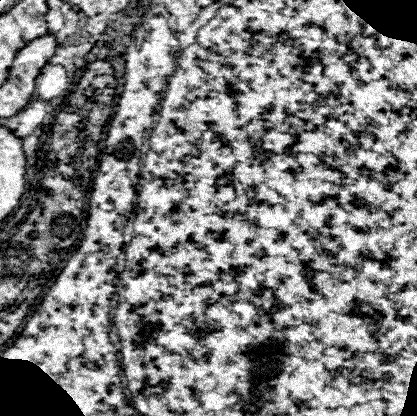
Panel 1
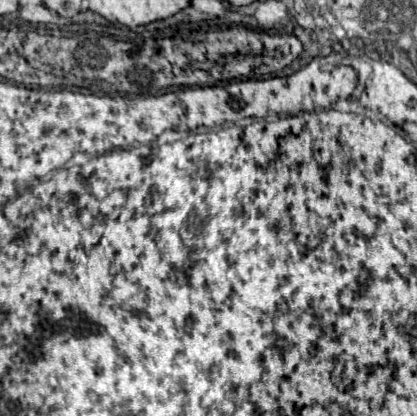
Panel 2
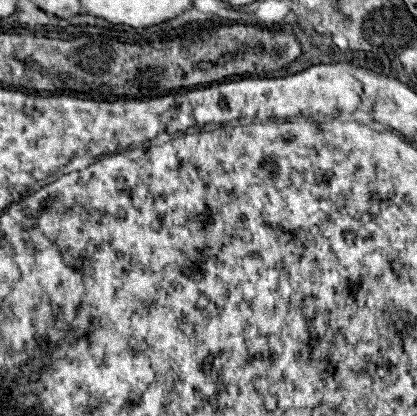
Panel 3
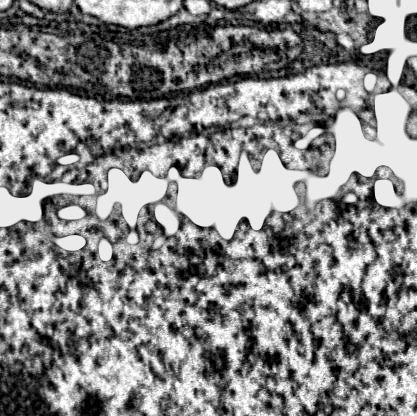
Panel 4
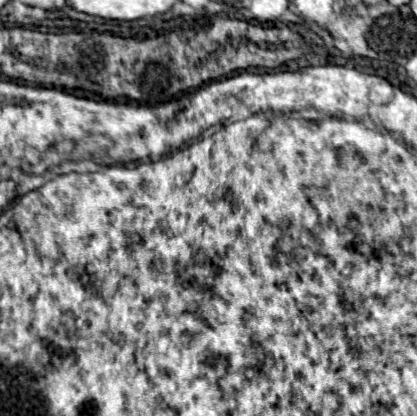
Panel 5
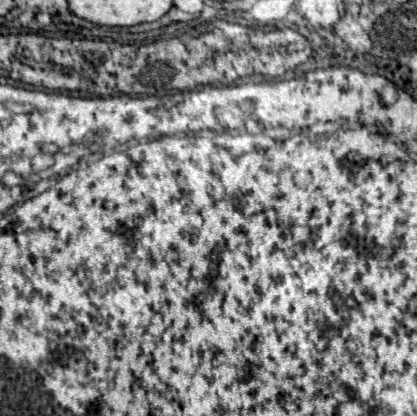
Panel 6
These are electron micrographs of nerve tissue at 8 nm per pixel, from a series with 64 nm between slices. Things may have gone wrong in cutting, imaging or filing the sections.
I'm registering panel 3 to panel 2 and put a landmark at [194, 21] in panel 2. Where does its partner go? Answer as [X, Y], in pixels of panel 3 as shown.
[199, 22]

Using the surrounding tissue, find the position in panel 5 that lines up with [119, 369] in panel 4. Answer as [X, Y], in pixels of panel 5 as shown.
[114, 373]

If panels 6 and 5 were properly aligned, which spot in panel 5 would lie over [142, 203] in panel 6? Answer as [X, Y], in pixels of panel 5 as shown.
[150, 220]

